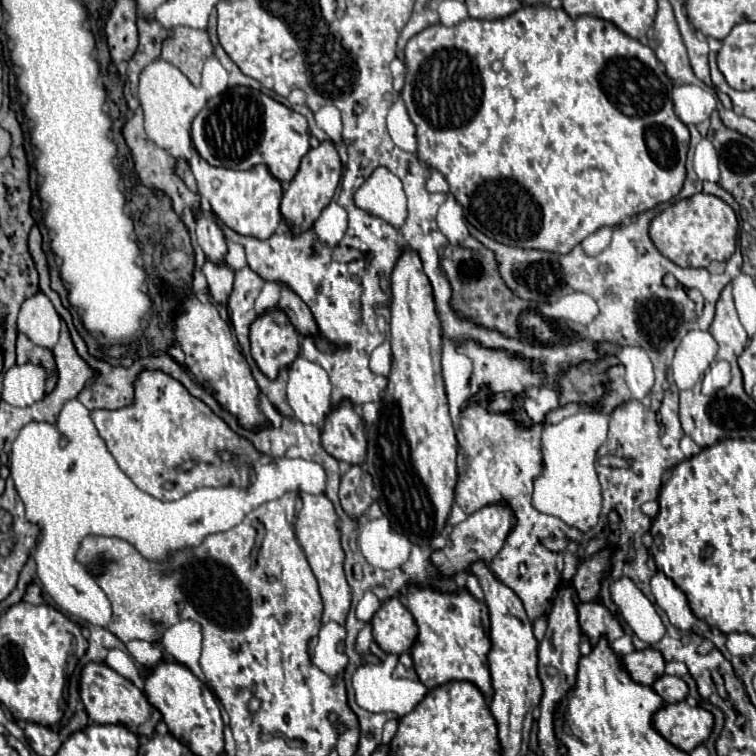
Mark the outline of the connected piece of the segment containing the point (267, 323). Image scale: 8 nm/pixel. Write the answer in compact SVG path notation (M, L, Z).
M279 307L265 311L251 323L249 339L251 357L269 379L275 379L279 369L299 357L299 333Z

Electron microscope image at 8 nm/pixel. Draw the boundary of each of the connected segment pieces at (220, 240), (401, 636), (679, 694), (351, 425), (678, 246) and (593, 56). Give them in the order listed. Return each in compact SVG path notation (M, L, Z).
M199 209L199 215L195 221L197 221L197 241L203 247L205 255L211 261L221 263L225 259L225 253L227 253L227 241L223 237L221 227L215 223L213 215L207 217L203 213L203 209Z
M391 597L381 603L371 619L373 639L385 653L409 653L415 637L417 625L409 609L399 601L399 597Z
M671 675L659 677L651 687L663 697L665 703L685 701L685 697L687 697L687 693L689 693L687 683L685 683L683 679L679 679L679 677L671 677Z
M343 399L329 411L321 429L321 445L327 453L345 463L365 461L365 429L363 419L353 409L351 401Z
M697 193L659 213L651 221L649 235L659 253L675 265L709 267L713 261L727 261L735 253L737 227L737 215L723 199L707 193Z
M527 5L517 13L495 21L465 19L457 27L431 25L409 39L405 47L405 63L409 71L401 99L405 101L409 117L417 127L417 157L447 179L451 193L465 209L465 219L489 239L523 249L569 253L597 229L607 225L617 227L627 217L635 217L657 207L659 203L667 203L683 189L687 175L685 159L689 151L689 129L673 111L671 79L651 47L625 35L611 21L591 15L583 15L573 21L563 9L551 9L549 5Z

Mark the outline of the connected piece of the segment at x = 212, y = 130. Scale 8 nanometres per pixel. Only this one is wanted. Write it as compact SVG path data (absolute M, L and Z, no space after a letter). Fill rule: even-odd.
M231 87L211 97L191 123L191 141L195 151L213 167L251 169L263 163L279 181L291 181L301 157L309 151L307 119L251 87ZM297 127L303 127L305 135Z

